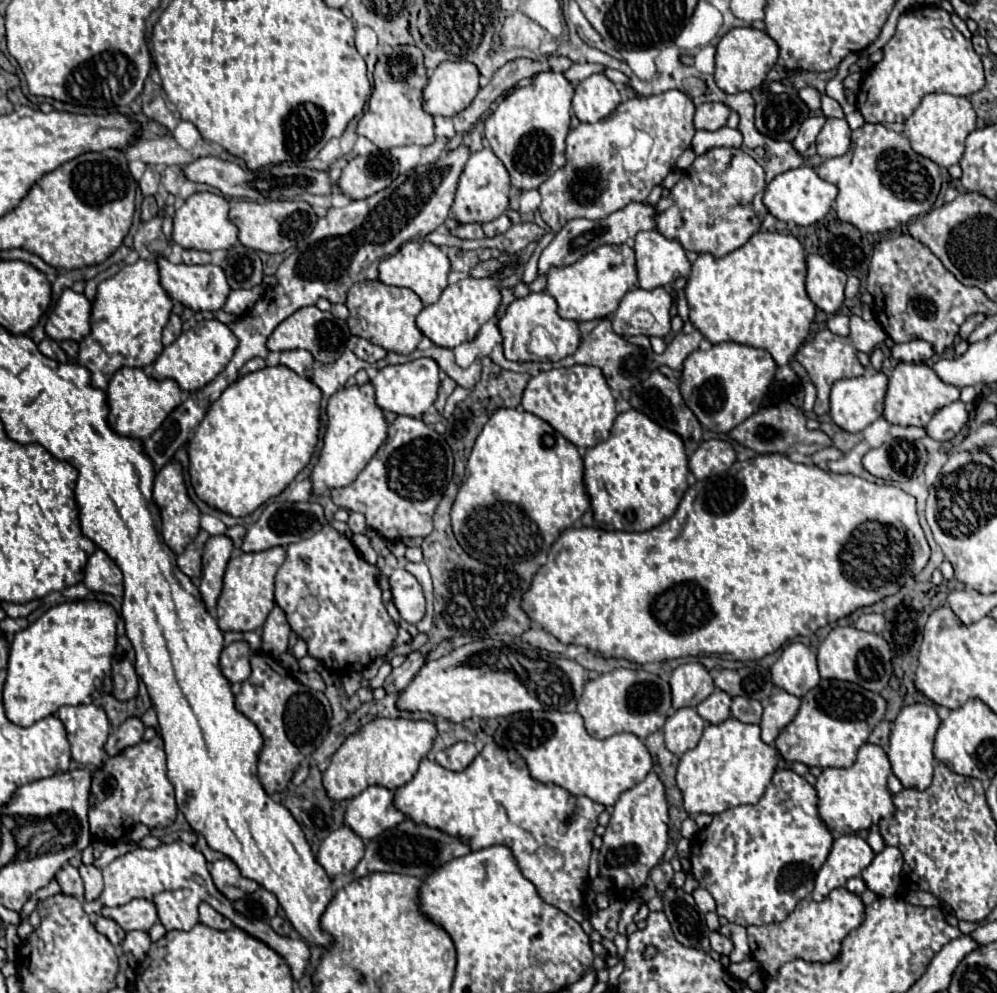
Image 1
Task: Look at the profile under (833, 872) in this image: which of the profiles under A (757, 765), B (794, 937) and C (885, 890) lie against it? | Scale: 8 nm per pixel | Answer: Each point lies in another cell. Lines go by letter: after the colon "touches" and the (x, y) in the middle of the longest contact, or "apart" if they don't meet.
A: apart
B: touches (826, 896)
C: touches (867, 865)

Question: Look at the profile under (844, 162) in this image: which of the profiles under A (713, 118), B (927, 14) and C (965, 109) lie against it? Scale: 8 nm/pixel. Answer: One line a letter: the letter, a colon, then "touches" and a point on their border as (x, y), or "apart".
A: apart
B: touches (877, 122)
C: touches (920, 154)

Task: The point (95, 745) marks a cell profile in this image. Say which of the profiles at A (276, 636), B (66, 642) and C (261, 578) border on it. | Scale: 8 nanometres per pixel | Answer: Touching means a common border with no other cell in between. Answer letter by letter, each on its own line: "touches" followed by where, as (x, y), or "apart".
A: apart
B: touches (76, 704)
C: apart

